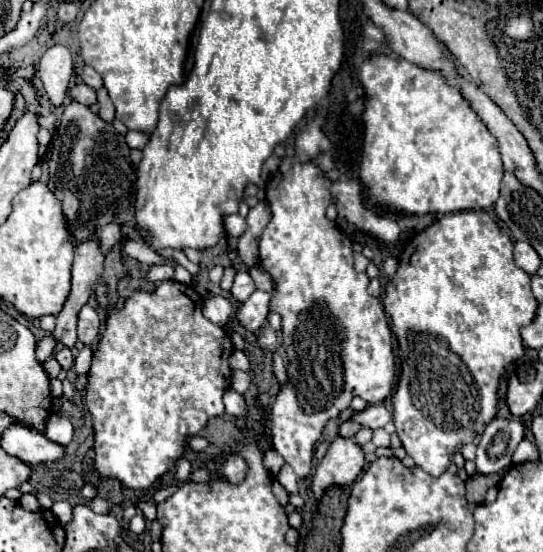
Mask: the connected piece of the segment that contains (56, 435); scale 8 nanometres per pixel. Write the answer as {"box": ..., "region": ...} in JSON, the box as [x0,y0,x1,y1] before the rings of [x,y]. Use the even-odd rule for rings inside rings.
{"box":[41,413,73,445],"region":[[[51,413],[51,417],[47,419],[47,425],[45,425],[45,429],[41,431],[49,441],[55,441],[57,445],[67,445],[67,443],[71,443],[71,439],[73,439],[73,427],[71,427],[71,421],[69,419],[65,419],[65,417],[61,417],[61,415],[55,415],[55,413]]]}

